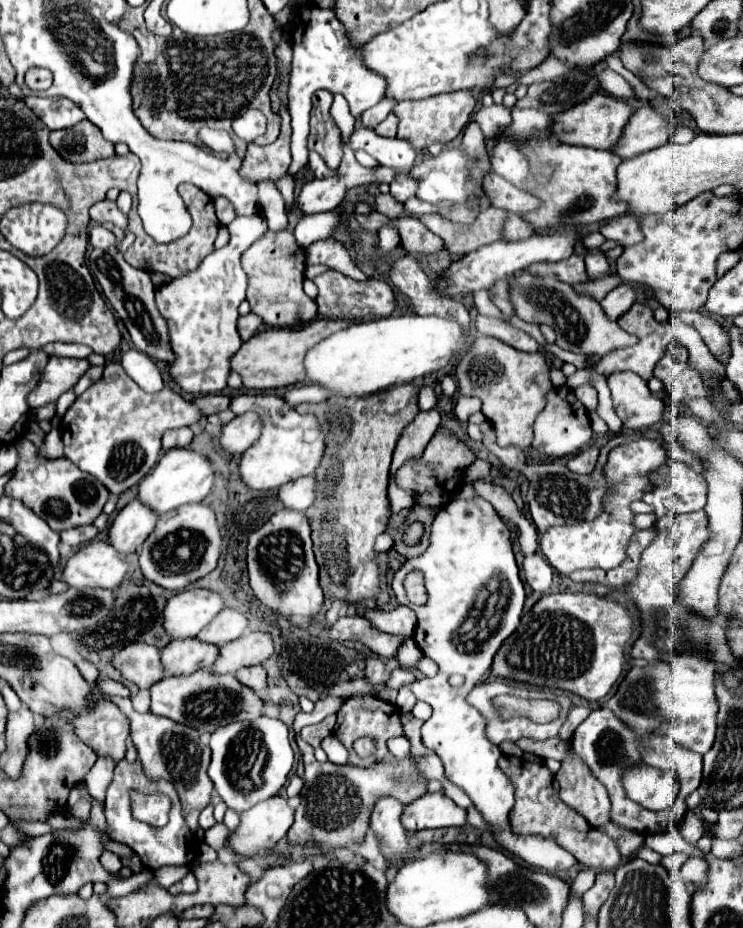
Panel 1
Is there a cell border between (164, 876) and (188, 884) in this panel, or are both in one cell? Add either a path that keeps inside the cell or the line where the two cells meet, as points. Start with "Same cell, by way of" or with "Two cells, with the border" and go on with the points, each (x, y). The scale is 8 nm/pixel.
Two cells, with the border (168, 890), (172, 885), (174, 885), (174, 883), (177, 883), (179, 880), (182, 880), (190, 872)

